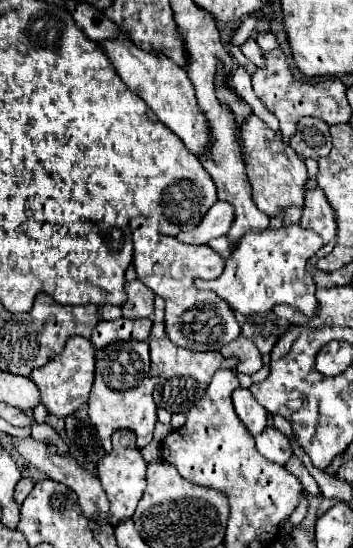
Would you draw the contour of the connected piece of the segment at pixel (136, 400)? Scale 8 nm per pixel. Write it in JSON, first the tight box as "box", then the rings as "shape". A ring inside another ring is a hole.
{"box":[88,341,156,453],"shape":[[[116,341],[106,349],[96,349],[96,381],[88,399],[88,415],[94,423],[98,437],[110,453],[110,437],[118,429],[130,429],[136,433],[138,447],[146,447],[152,441],[156,425],[156,405],[152,401],[156,379],[150,377],[148,343],[144,341]]]}

